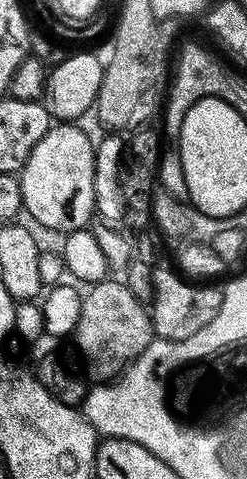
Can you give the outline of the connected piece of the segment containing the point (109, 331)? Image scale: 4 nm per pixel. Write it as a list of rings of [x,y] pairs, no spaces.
[[[107,277],[93,284],[83,294],[72,341],[78,346],[83,361],[87,363],[86,371],[94,378],[95,384],[117,379],[141,357],[155,338],[154,323],[150,320],[147,304],[136,298],[125,282],[117,283],[113,277]]]

